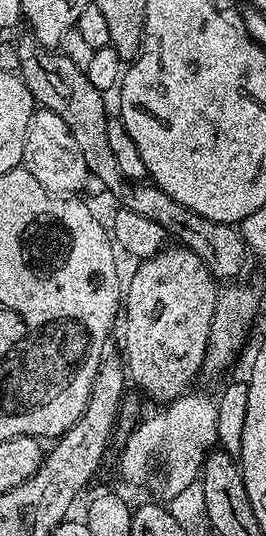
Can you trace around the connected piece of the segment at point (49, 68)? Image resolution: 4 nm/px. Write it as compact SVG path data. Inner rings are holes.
M26 36L23 42L17 43L20 64L18 70L22 83L28 88L28 92L34 98L35 103L41 109L56 112L64 124L68 124L68 132L76 139L80 148L80 156L84 156L86 173L94 178L111 194L118 198L119 207L136 212L140 216L148 216L148 220L160 224L164 232L175 243L181 244L186 249L196 252L200 260L214 273L215 279L234 280L238 273L246 266L248 251L242 235L231 223L213 222L196 212L192 208L184 208L180 200L172 200L168 192L151 184L146 180L130 181L116 168L116 155L112 153L112 147L108 145L108 132L106 123L106 102L103 91L92 88L92 80L84 70L76 68L68 56L54 48L43 48L34 41L33 37Z

